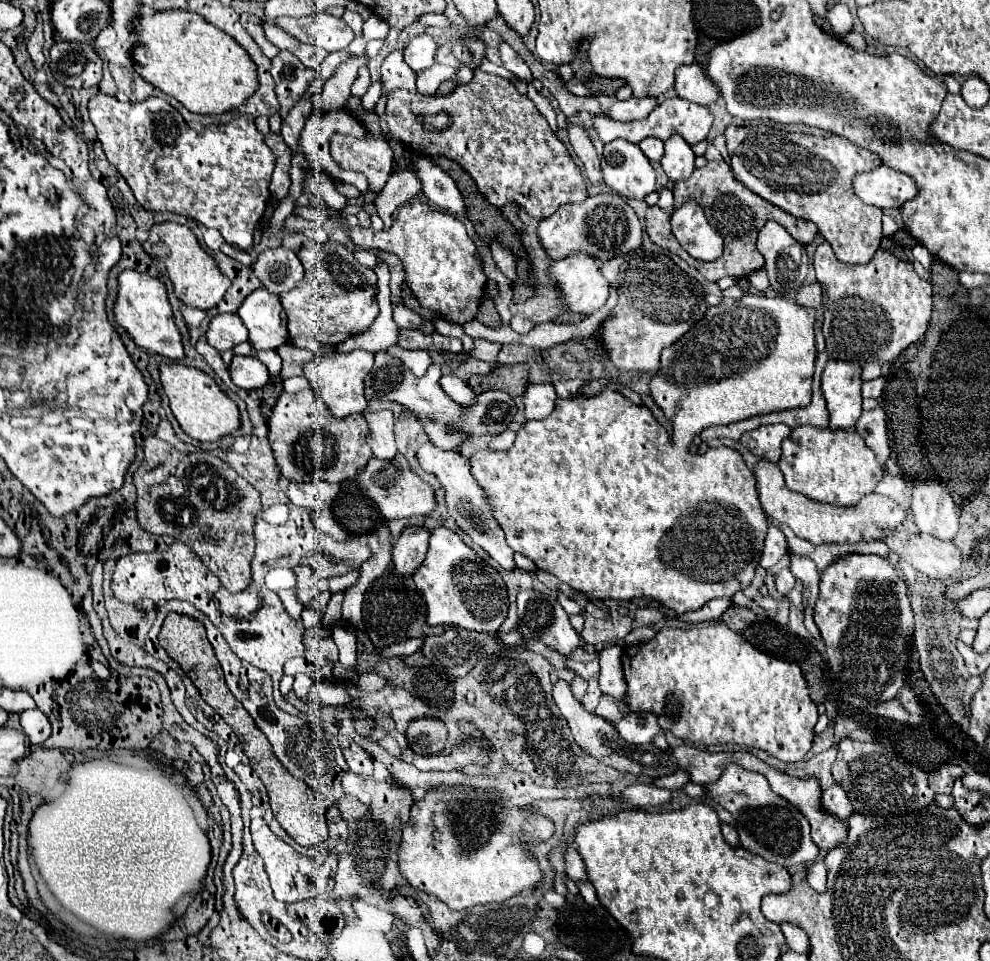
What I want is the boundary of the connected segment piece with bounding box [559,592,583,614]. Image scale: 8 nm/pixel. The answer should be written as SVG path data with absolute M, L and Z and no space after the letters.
M559 592L559 604L565 608L567 614L583 614L583 608L577 602L573 602L571 598L567 598L563 592Z

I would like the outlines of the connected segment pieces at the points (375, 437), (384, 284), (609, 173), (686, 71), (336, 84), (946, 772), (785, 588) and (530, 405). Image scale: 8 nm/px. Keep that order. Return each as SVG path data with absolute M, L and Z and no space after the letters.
M391 410L381 412L365 412L367 424L369 424L369 436L367 444L373 450L375 458L391 460L397 454L395 438L393 438L393 414Z
M379 262L375 266L375 274L377 274L377 302L379 302L379 316L377 320L371 324L371 328L367 332L361 332L359 336L351 336L349 340L345 340L341 346L337 346L343 352L349 352L353 348L363 348L369 352L377 352L383 348L389 348L393 344L397 344L397 324L393 320L393 310L391 310L391 300L389 300L389 270L385 262Z
M613 140L605 144L601 166L605 184L625 198L643 200L657 188L651 162L637 144L627 140Z
M699 64L679 66L675 70L675 92L679 98L701 106L711 106L719 98L717 86L705 76Z
M353 58L345 64L341 64L337 68L337 72L325 82L323 92L315 98L313 108L315 110L335 110L335 108L343 108L347 98L351 96L351 84L357 78L357 70L361 66L365 66L367 60L365 58Z
M945 764L939 770L929 772L929 786L939 794L949 794L953 788L953 780L961 777L965 770L955 764Z
M783 568L775 574L775 588L777 588L779 594L787 596L793 590L793 586L795 586L795 576L791 574L789 568Z
M529 384L523 394L525 416L529 420L547 418L553 412L555 400L557 400L557 392L553 384Z

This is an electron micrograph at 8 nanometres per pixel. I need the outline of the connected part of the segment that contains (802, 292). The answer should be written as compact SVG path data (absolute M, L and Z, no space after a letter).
M809 284L809 286L801 286L801 288L797 290L795 302L797 302L799 306L813 308L813 310L817 312L815 322L823 322L823 304L821 304L821 298L823 298L821 286L819 286L819 284Z

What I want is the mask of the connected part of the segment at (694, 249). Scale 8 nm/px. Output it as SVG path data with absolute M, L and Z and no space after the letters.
M697 200L685 202L671 214L671 232L695 260L710 262L722 256L723 237L711 228Z

